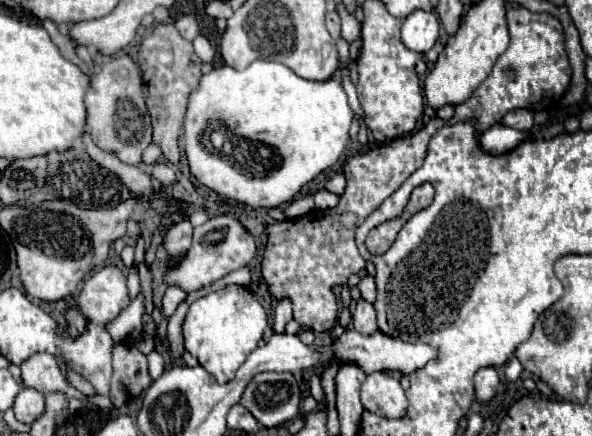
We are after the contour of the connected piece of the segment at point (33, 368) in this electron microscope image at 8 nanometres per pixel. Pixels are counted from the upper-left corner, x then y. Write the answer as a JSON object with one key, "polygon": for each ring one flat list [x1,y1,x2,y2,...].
{"polygon":[[36,353,32,355,28,361,24,361,20,365,22,369,22,379,26,387,32,387,40,393,52,393,52,391,64,391,68,393,68,397,75,397,82,401,88,401,91,404,97,405,103,410,111,410,112,403,108,396,95,395,86,397,74,387,70,387,64,379,64,373,60,369,60,363,54,355,48,353]]}

